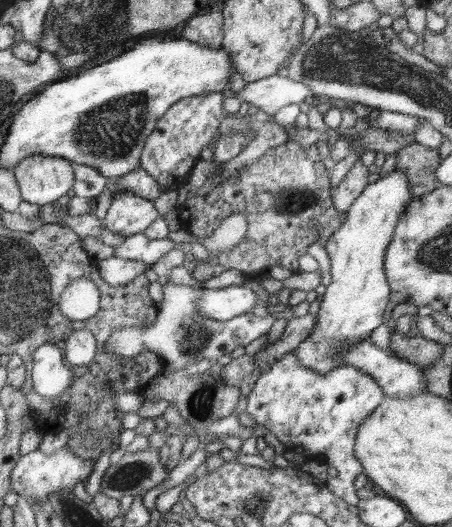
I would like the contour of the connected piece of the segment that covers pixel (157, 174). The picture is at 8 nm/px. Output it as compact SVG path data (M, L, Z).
M209 93L179 100L154 127L143 148L141 168L158 181L163 192L188 186L192 169L208 154L208 146L217 141L224 118L230 116L224 109L224 98L224 94Z

